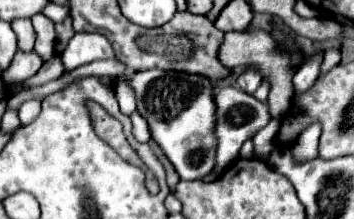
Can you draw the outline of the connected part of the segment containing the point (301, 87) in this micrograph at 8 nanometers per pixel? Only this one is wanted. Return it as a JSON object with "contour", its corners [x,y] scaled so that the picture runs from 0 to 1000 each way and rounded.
{"contour":[[[893,242],[893,251],[881,251],[881,269],[870,288],[859,288],[842,315],[842,333],[831,342],[831,406],[842,425],[859,425],[887,388],[887,370],[904,342],[904,288],[910,288],[910,242]]]}

